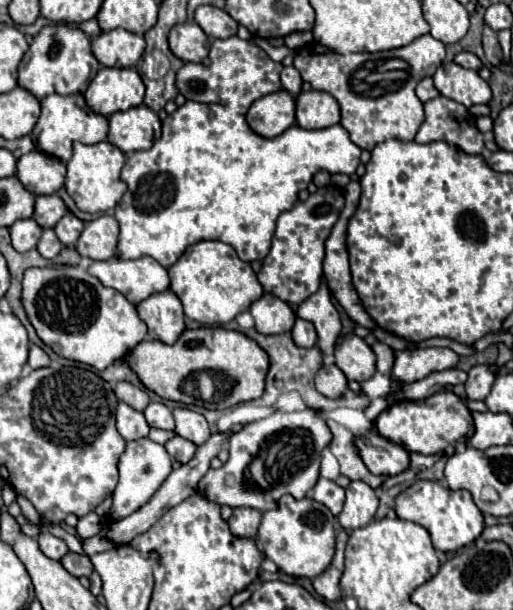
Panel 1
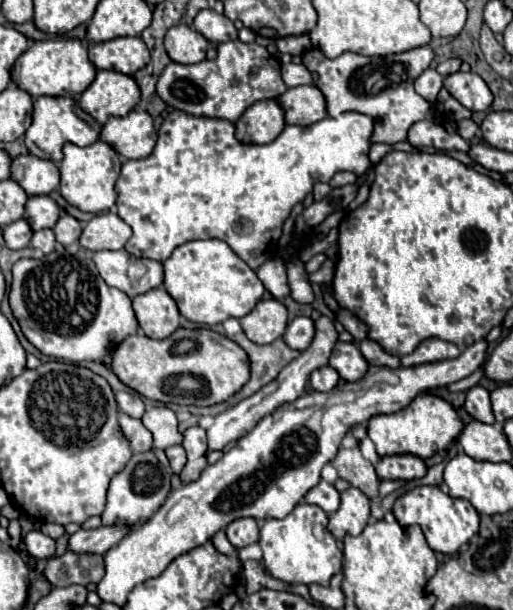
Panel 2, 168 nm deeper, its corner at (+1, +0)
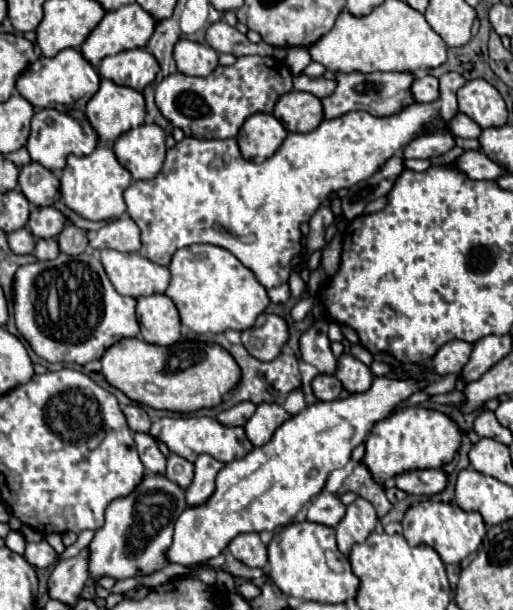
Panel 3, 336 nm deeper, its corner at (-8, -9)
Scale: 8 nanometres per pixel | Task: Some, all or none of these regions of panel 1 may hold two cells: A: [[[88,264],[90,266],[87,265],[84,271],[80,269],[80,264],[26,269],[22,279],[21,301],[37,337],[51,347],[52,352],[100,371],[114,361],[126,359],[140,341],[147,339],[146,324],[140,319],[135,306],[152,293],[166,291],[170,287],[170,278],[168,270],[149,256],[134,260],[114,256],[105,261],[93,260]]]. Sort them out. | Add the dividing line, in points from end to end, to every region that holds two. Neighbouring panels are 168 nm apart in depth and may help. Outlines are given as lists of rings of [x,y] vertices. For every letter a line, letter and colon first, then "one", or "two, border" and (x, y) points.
A: two, border (87, 268), (105, 286), (115, 288), (134, 306)

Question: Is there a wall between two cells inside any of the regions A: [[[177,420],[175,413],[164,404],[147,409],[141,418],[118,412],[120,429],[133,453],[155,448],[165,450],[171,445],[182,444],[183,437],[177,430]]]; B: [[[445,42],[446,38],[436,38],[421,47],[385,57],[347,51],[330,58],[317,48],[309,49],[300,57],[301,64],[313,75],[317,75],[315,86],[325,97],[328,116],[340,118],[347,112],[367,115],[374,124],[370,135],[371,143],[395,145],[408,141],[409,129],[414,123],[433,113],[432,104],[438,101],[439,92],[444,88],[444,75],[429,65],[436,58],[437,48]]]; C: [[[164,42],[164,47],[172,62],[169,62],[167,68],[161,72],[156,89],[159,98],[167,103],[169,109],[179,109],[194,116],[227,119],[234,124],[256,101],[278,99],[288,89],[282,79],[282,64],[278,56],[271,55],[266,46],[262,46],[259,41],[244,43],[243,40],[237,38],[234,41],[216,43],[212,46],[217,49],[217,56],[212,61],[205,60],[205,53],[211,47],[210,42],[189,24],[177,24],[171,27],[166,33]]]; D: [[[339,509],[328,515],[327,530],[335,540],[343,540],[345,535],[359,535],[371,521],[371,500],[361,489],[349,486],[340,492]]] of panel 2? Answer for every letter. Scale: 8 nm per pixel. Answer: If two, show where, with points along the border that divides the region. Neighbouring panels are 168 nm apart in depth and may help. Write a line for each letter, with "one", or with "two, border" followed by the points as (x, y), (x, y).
A: two, border (141, 418), (142, 424), (151, 433), (153, 448)
B: two, border (430, 68), (427, 68), (414, 81), (413, 87), (431, 104)
C: two, border (204, 60), (193, 63), (172, 62)
D: one

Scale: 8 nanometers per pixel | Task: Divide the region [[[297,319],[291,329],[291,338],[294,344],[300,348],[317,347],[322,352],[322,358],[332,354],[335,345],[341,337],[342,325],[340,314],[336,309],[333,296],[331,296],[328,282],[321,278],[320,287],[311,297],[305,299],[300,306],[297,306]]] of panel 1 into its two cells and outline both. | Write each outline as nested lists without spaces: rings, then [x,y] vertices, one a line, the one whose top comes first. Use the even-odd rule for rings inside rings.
[[[324,277],[321,278],[318,291],[297,306],[296,314],[297,318],[310,321],[314,325],[317,335],[315,347],[322,352],[322,358],[332,354],[341,337],[342,325],[334,298]]]
[[[297,318],[290,334],[294,344],[300,348],[312,348],[317,343],[316,330],[310,321]]]

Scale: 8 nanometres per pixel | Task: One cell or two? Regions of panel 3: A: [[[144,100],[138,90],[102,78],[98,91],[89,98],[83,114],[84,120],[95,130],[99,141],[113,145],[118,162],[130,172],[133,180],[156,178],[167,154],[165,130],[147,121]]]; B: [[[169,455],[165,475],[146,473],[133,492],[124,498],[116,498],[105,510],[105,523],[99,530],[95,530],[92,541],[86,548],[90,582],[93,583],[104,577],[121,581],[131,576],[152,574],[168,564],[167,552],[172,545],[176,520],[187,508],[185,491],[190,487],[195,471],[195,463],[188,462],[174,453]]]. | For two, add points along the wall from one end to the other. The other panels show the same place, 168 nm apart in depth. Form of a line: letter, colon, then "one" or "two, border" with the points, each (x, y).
A: two, border (147, 121), (123, 133), (113, 145)
B: two, border (165, 474), (174, 482), (184, 491)

